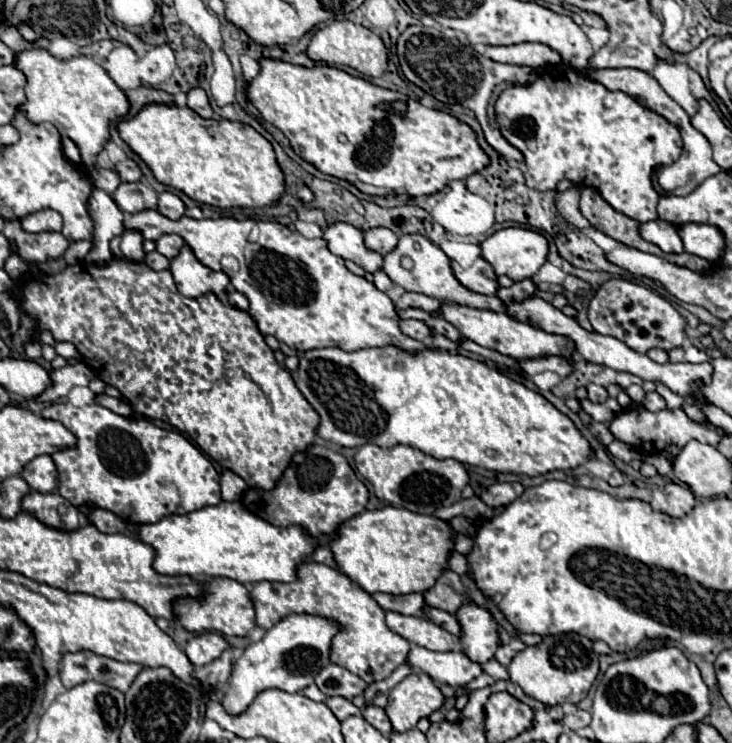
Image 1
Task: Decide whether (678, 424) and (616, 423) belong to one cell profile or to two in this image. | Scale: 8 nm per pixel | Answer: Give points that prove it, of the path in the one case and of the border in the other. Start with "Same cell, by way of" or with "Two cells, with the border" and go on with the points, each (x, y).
Same cell, by way of (663, 426)

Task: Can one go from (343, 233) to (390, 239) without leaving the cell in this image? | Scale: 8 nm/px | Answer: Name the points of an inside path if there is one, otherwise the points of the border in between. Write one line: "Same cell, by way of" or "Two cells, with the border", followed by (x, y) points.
Two cells, with the border (364, 233), (365, 246), (367, 246), (369, 250), (373, 250), (373, 252), (378, 252), (379, 254), (381, 254), (381, 256), (384, 257)

